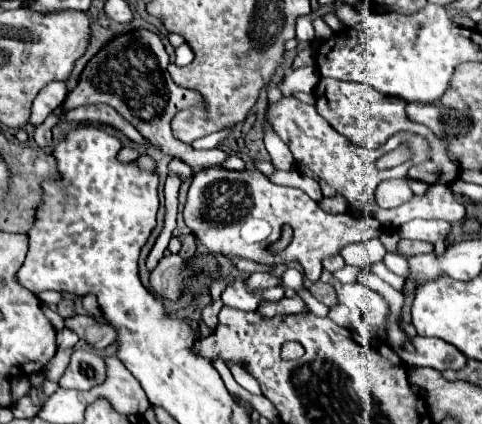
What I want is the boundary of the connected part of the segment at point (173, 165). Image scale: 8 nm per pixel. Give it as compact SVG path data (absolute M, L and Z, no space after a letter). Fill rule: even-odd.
M173 158L171 162L169 162L169 172L173 172L173 174L177 174L179 176L179 180L181 180L181 184L183 182L187 182L189 178L191 178L191 168L185 164L185 162L181 162L179 158Z

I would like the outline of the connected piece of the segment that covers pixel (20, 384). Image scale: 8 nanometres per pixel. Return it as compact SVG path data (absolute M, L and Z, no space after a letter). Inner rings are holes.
M15 376L11 380L11 392L13 392L13 402L17 402L21 396L25 396L31 390L29 378L27 376Z

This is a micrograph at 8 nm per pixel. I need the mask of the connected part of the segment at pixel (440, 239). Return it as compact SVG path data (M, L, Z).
M411 220L399 228L399 236L407 240L423 240L434 244L434 253L440 255L446 249L445 234L449 232L449 222L443 220Z

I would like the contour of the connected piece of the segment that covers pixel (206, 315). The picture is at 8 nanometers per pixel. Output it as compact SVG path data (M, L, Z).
M221 300L219 302L213 302L213 304L209 304L205 310L203 310L203 322L211 328L211 330L215 330L215 326L217 326L217 314L219 314L219 310L221 310Z

